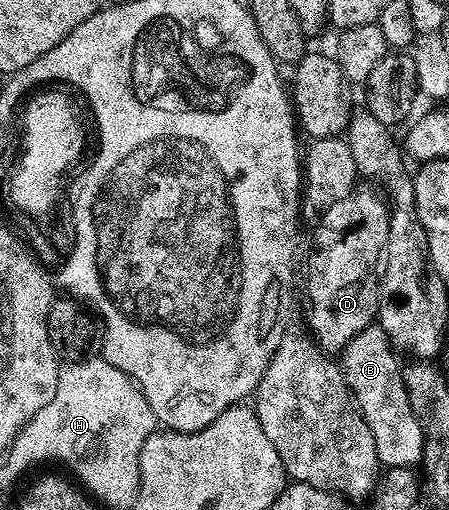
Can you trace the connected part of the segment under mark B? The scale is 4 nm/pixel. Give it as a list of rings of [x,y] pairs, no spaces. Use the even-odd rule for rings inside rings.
[[[372,324],[346,345],[340,355],[340,365],[342,375],[346,377],[346,387],[357,405],[361,421],[365,422],[372,432],[372,440],[376,440],[379,463],[386,468],[414,468],[422,458],[424,435],[412,412],[412,404],[408,400],[408,392],[402,379],[403,363],[398,362],[397,357],[399,358],[399,355],[381,326]]]

